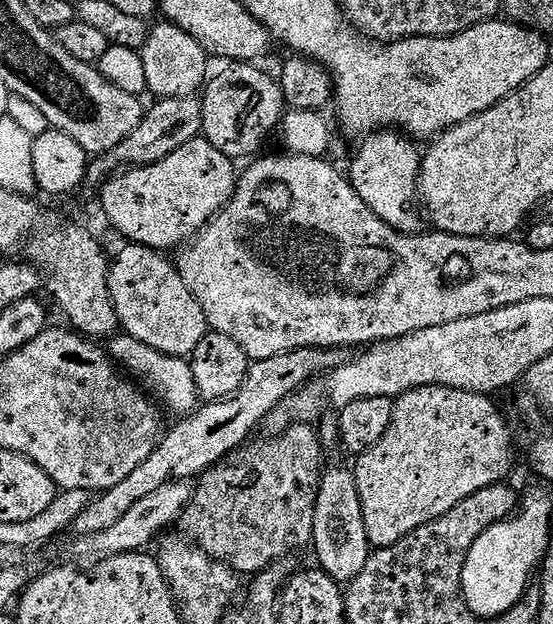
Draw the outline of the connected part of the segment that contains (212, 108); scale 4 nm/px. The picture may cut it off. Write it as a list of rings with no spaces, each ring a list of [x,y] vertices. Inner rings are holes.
[[[235,62],[211,77],[204,87],[201,137],[231,160],[250,160],[270,138],[270,133],[283,125],[288,107],[282,95],[282,84],[277,77],[265,74],[261,65]]]

